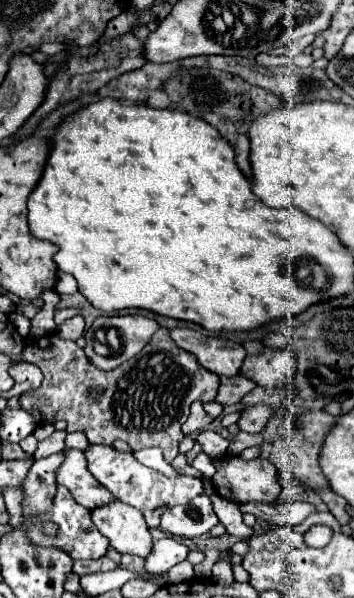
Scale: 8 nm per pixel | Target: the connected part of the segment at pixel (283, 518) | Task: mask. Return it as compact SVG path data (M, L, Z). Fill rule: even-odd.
M246 502L240 504L242 514L254 514L258 520L270 522L274 526L294 526L306 520L316 508L308 502L290 502L290 504L264 504L264 502Z

